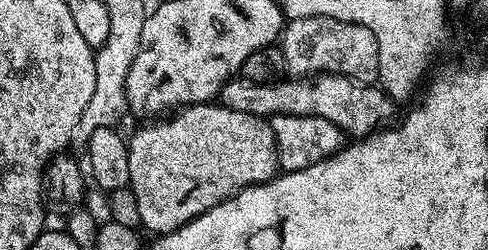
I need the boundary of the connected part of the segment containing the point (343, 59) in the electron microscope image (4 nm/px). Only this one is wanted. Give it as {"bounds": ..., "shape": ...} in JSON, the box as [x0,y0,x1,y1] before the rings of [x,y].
{"bounds":[279,16,379,84],"shape":[[[326,16],[295,18],[284,25],[279,47],[283,50],[286,69],[297,78],[333,72],[363,84],[373,84],[379,74],[379,42],[375,42],[375,34],[371,34],[367,26],[359,26],[355,22]]]}

